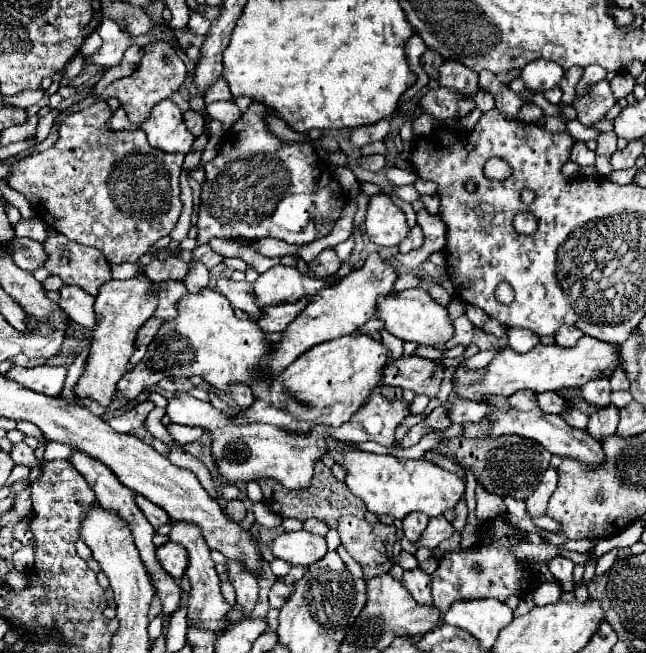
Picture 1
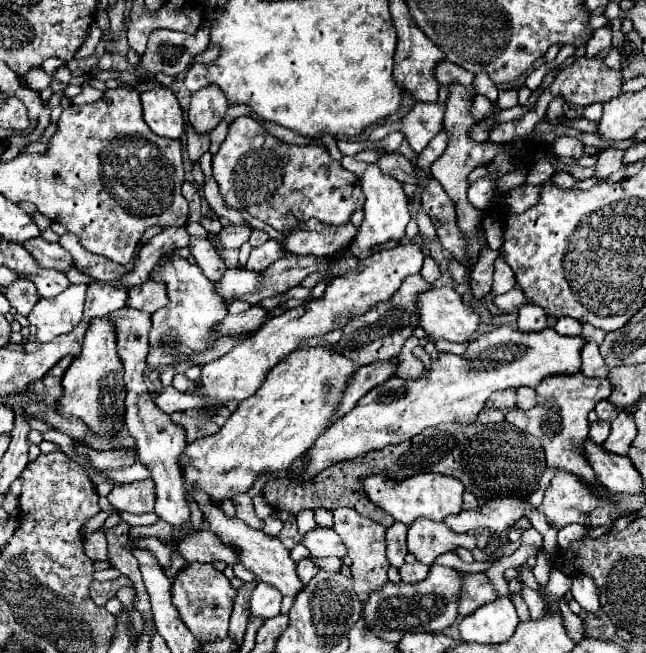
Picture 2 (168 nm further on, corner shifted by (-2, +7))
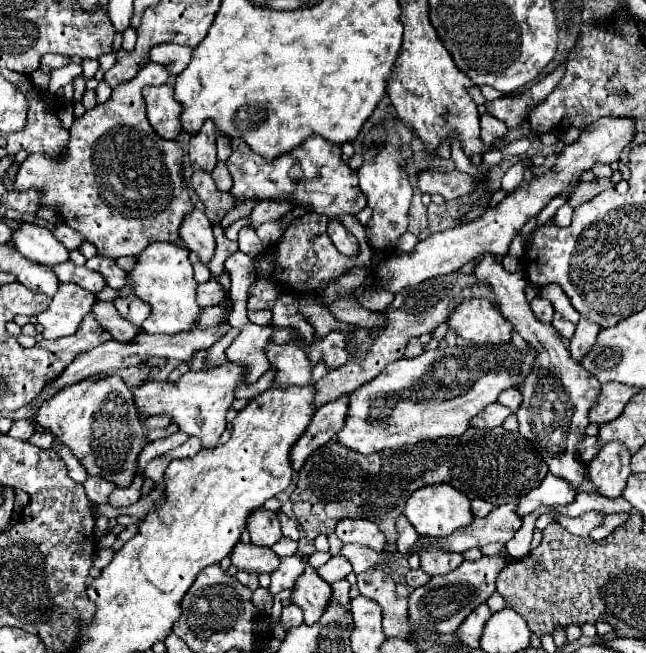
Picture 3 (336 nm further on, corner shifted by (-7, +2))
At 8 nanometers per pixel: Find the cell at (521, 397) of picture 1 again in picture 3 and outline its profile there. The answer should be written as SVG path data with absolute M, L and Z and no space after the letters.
M491 403L483 409L483 413L477 413L475 419L471 421L473 427L479 427L479 429L487 429L487 427L497 427L501 425L507 417L511 415L511 411L499 403Z

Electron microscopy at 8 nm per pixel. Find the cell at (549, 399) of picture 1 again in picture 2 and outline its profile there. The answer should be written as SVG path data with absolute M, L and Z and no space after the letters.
M518 388L516 390L516 408L520 410L530 410L536 404L534 388Z

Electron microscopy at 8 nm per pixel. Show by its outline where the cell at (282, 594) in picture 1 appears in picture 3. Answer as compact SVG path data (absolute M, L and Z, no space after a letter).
M331 557L325 565L321 565L321 567L317 569L319 577L323 577L323 581L327 581L327 583L345 579L351 571L353 571L353 569L351 569L351 563L349 563L345 557Z

